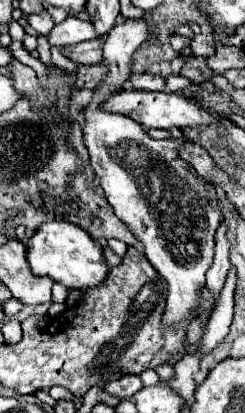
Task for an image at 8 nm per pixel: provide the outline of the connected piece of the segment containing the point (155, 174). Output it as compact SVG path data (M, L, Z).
M143 18L135 20L119 20L117 26L107 34L107 42L103 48L103 62L109 66L107 80L95 90L91 104L85 108L85 126L83 126L83 140L91 156L91 166L97 174L99 186L105 192L107 202L113 206L117 218L129 226L133 236L145 246L145 256L153 268L167 280L169 284L169 298L167 310L163 316L165 324L175 324L181 320L191 318L191 308L199 302L199 288L205 284L205 272L213 264L213 246L215 246L215 230L219 228L223 216L215 196L215 186L197 174L193 166L189 166L181 156L179 148L185 138L169 138L169 140L155 140L151 138L137 122L125 118L121 114L109 114L99 110L101 102L129 78L129 64L133 52L149 38L149 28Z

